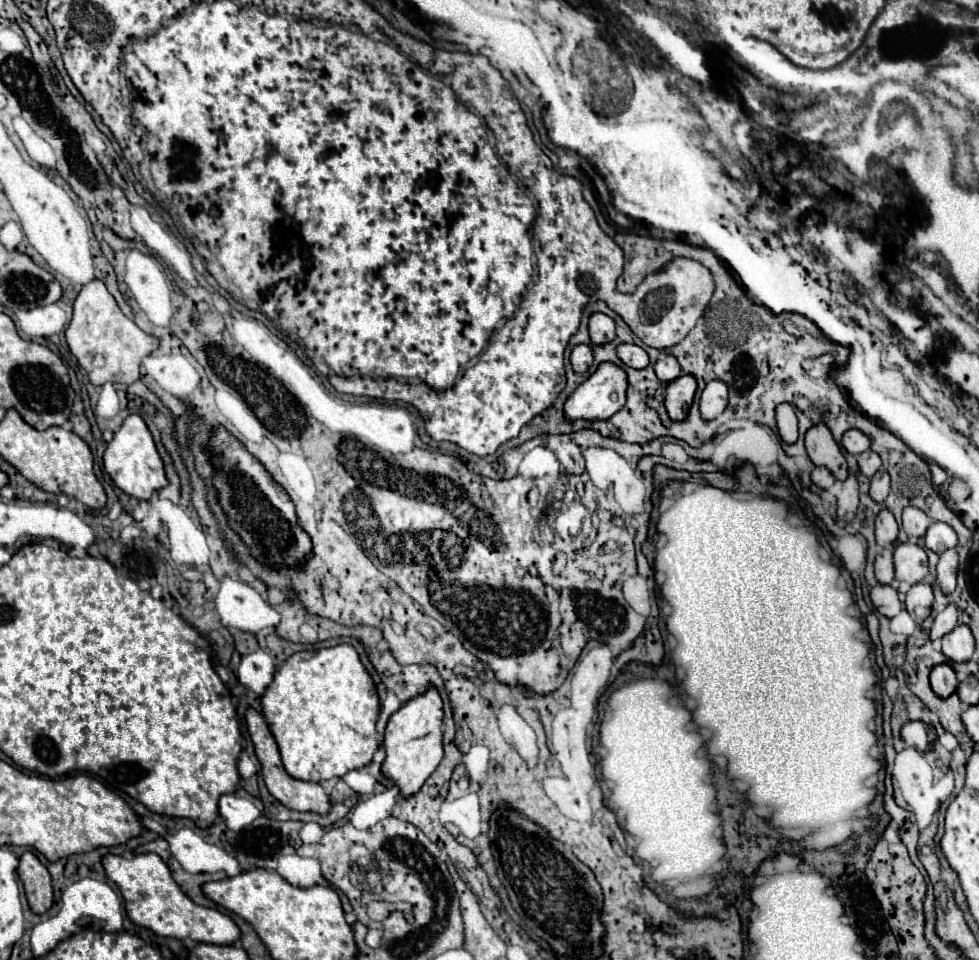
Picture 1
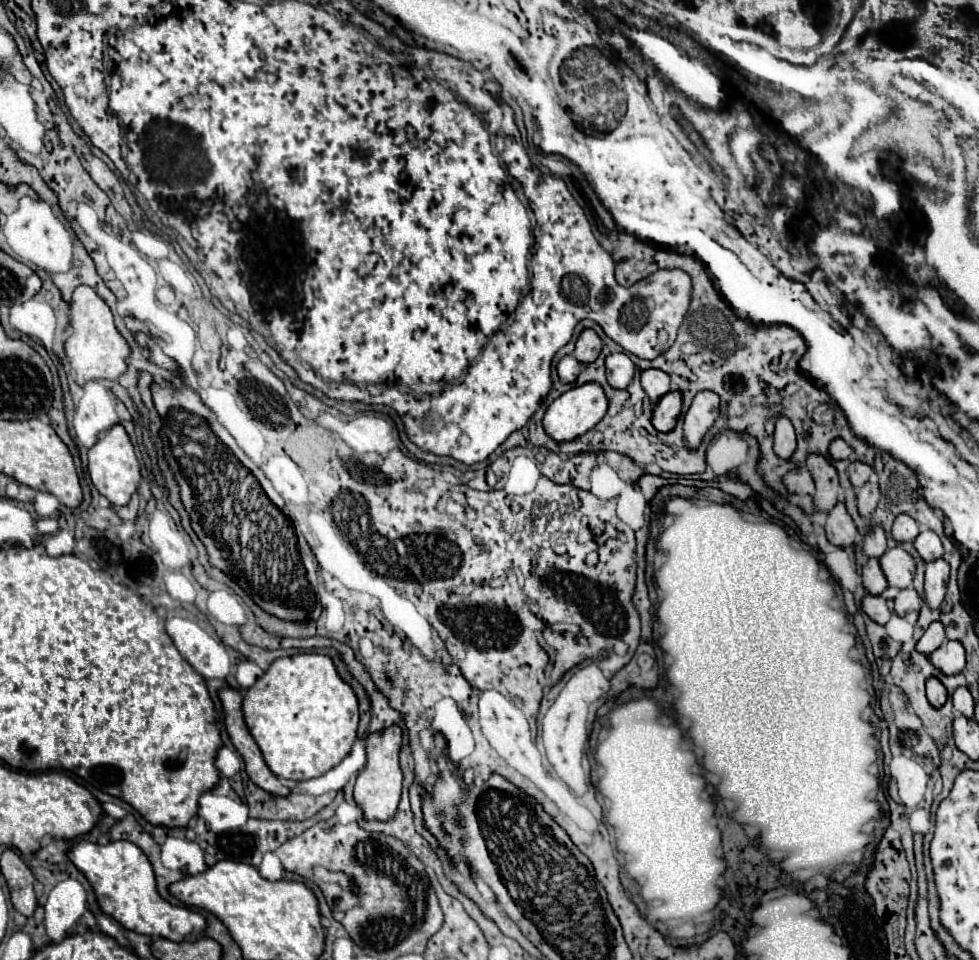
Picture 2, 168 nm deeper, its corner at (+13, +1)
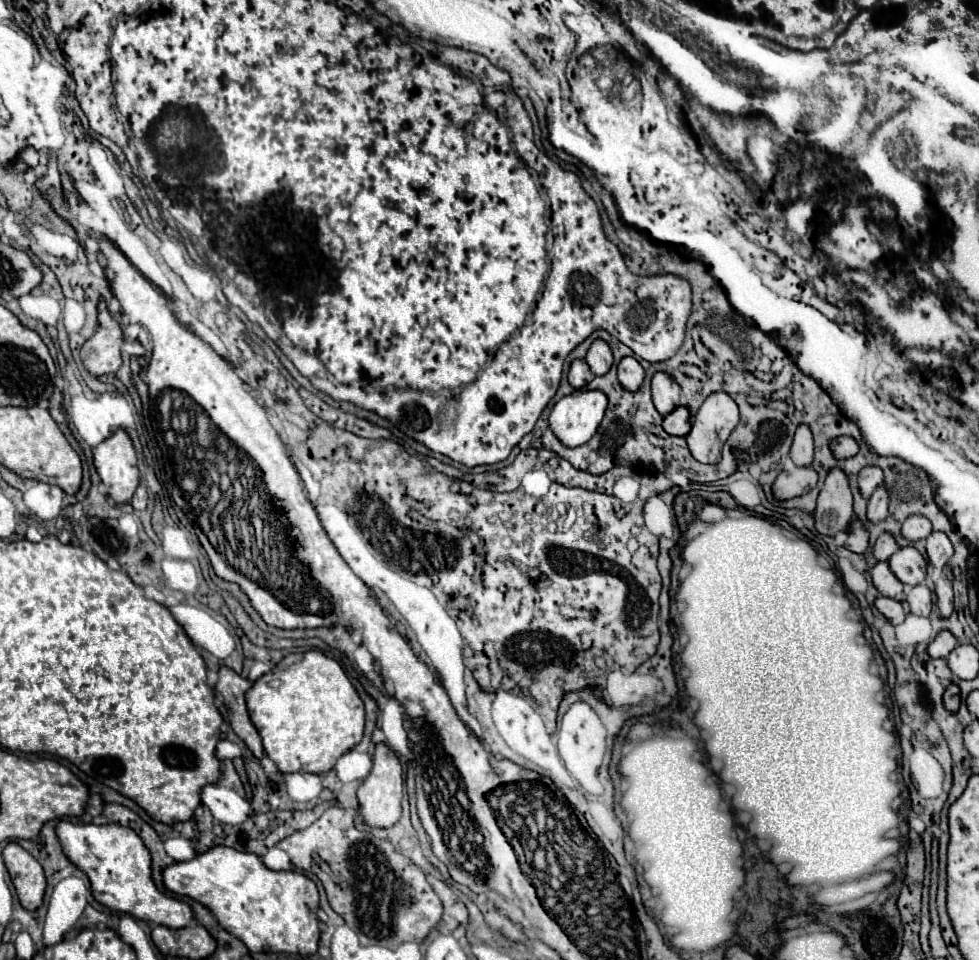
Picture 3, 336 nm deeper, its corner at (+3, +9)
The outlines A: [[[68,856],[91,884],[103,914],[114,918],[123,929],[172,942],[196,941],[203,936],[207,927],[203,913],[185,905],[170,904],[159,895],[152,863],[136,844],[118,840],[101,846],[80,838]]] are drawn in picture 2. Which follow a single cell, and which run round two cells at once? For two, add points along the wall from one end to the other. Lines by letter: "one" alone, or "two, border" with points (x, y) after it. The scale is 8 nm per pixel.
A: one

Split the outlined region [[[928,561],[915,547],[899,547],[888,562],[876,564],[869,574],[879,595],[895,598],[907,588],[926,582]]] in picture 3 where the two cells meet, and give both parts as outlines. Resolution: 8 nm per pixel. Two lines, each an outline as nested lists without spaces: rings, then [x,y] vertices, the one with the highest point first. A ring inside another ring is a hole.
[[[899,547],[898,551],[891,556],[887,564],[890,565],[894,576],[906,585],[906,588],[926,582],[928,578],[928,561],[915,547]]]
[[[880,562],[876,564],[871,570],[871,581],[873,585],[878,589],[879,595],[888,598],[895,598],[900,593],[906,592],[906,585],[902,584],[894,573],[891,571],[890,565],[887,562]]]

